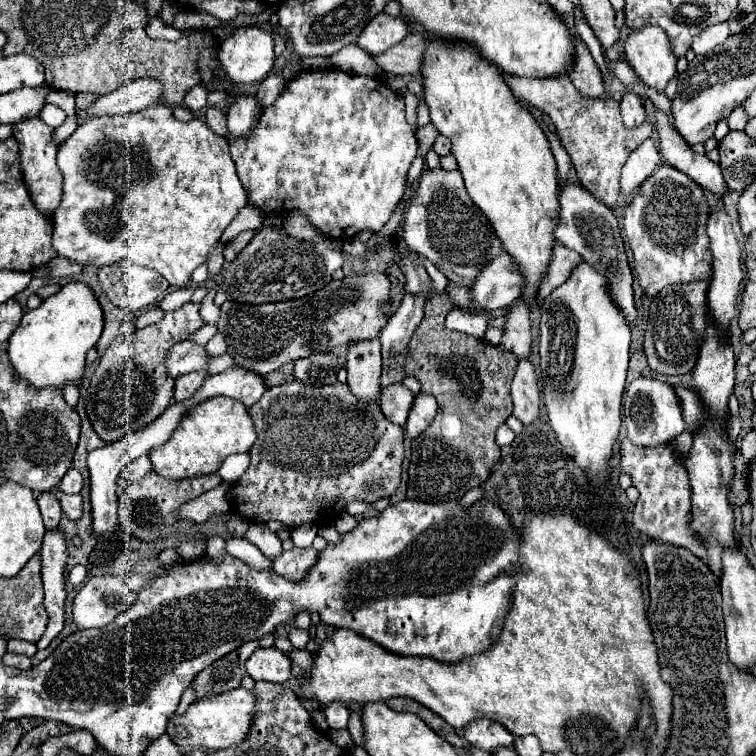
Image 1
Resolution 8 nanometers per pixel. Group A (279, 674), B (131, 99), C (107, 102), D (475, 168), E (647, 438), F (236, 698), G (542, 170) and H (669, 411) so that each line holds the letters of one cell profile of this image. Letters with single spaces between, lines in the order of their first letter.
A
B C
D G
E H
F

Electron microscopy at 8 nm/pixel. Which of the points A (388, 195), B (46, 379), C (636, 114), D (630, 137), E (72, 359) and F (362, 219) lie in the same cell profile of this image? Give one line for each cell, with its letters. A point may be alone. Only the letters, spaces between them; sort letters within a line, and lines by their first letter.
A F
B E
C
D

